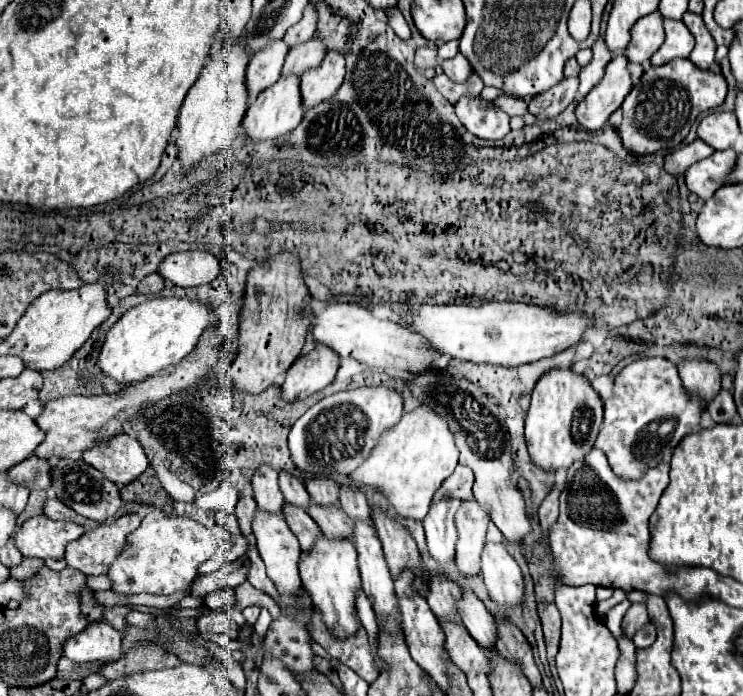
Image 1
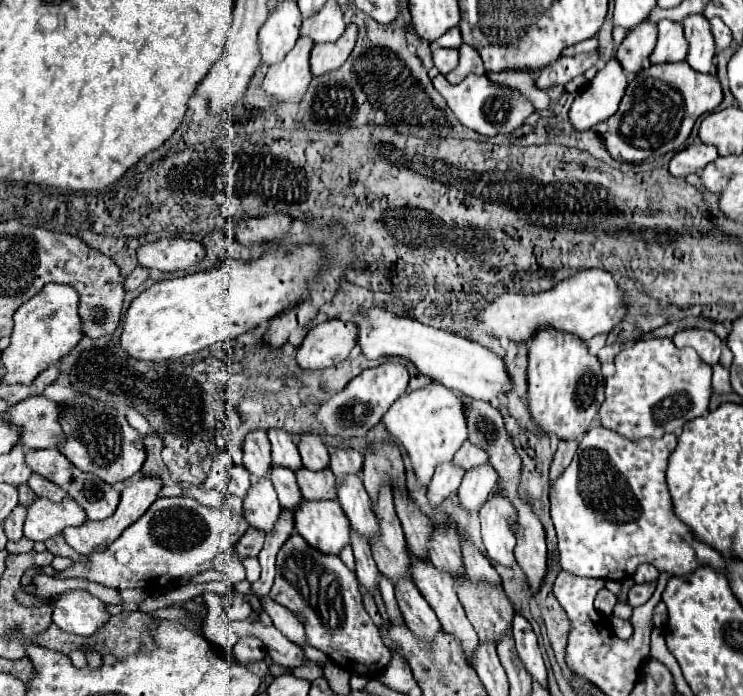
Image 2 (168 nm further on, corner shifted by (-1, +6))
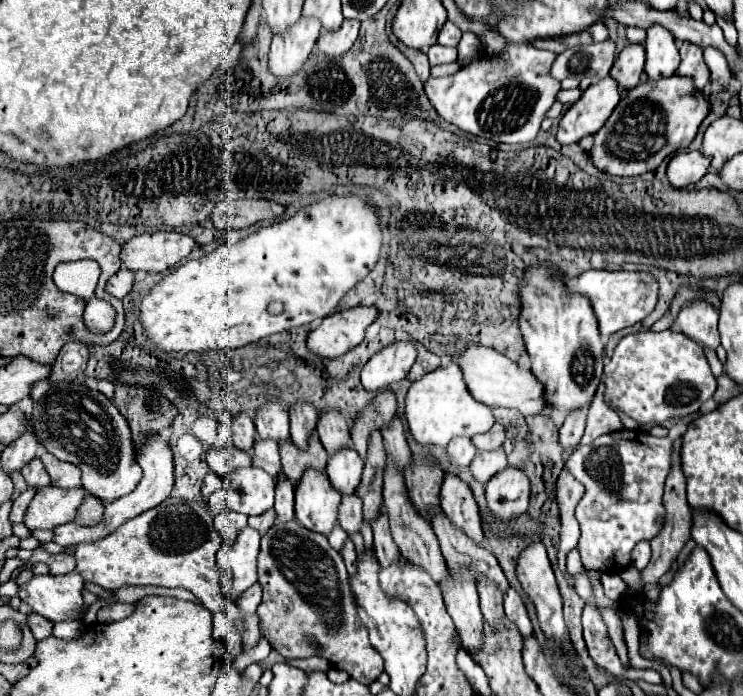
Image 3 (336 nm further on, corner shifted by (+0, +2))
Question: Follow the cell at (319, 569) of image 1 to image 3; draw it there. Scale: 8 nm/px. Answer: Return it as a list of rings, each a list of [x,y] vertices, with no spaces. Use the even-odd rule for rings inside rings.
[[[308,468],[294,486],[296,520],[308,530],[330,534],[338,520],[340,494],[330,484],[328,474]]]

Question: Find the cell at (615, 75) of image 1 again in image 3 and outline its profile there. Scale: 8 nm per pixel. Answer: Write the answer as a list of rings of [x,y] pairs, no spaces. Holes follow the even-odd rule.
[[[610,76],[588,86],[582,98],[576,104],[572,104],[562,116],[556,134],[558,142],[574,144],[580,142],[584,136],[596,134],[610,118],[618,102],[620,102],[620,92]]]

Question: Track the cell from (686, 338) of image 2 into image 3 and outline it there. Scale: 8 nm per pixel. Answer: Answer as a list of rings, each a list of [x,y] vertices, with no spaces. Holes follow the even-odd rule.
[[[692,300],[682,306],[676,318],[676,330],[706,344],[708,348],[720,346],[718,336],[718,310],[706,300]]]

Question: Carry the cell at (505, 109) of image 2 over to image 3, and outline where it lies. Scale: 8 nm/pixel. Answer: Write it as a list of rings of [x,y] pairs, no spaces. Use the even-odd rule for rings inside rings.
[[[508,42],[500,56],[486,54],[462,66],[452,76],[430,76],[424,82],[424,90],[436,112],[460,130],[494,142],[524,144],[536,138],[546,112],[560,92],[560,82],[550,76],[554,60],[554,52]]]

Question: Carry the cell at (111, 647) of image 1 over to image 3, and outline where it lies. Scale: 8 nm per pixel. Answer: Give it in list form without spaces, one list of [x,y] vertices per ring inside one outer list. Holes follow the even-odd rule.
[[[74,570],[68,574],[34,574],[30,582],[18,586],[18,596],[32,612],[42,614],[50,622],[80,620],[84,616],[84,600],[80,596],[84,588],[82,576]]]

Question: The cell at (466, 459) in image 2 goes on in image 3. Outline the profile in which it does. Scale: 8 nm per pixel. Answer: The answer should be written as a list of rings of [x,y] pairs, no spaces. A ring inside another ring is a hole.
[[[496,422],[488,432],[484,434],[476,434],[472,438],[472,442],[476,444],[478,450],[496,450],[504,444],[504,438],[506,438],[506,430],[500,422]]]

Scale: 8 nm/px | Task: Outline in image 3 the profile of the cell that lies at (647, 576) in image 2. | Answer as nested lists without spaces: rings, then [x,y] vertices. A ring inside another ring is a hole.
[[[638,542],[632,550],[632,564],[638,570],[644,570],[644,566],[650,562],[650,542]]]

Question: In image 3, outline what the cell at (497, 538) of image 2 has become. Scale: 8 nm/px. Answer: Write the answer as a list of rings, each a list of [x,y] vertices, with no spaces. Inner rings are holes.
[[[504,468],[486,484],[486,500],[494,520],[510,520],[530,504],[530,480],[520,468]]]

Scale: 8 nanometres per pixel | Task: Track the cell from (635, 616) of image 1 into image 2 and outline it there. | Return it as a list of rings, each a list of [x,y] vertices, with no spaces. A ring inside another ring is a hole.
[[[653,584],[653,586],[633,586],[633,588],[629,590],[629,604],[631,604],[633,608],[645,604],[645,602],[653,596],[655,586],[657,586],[657,584]]]

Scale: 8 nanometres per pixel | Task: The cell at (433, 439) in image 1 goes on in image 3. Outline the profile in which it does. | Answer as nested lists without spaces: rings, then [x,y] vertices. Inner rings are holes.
[[[452,362],[450,366],[436,368],[416,380],[406,396],[406,420],[412,436],[424,448],[448,446],[454,436],[476,436],[494,424],[492,408],[478,402],[466,388],[462,368]]]

